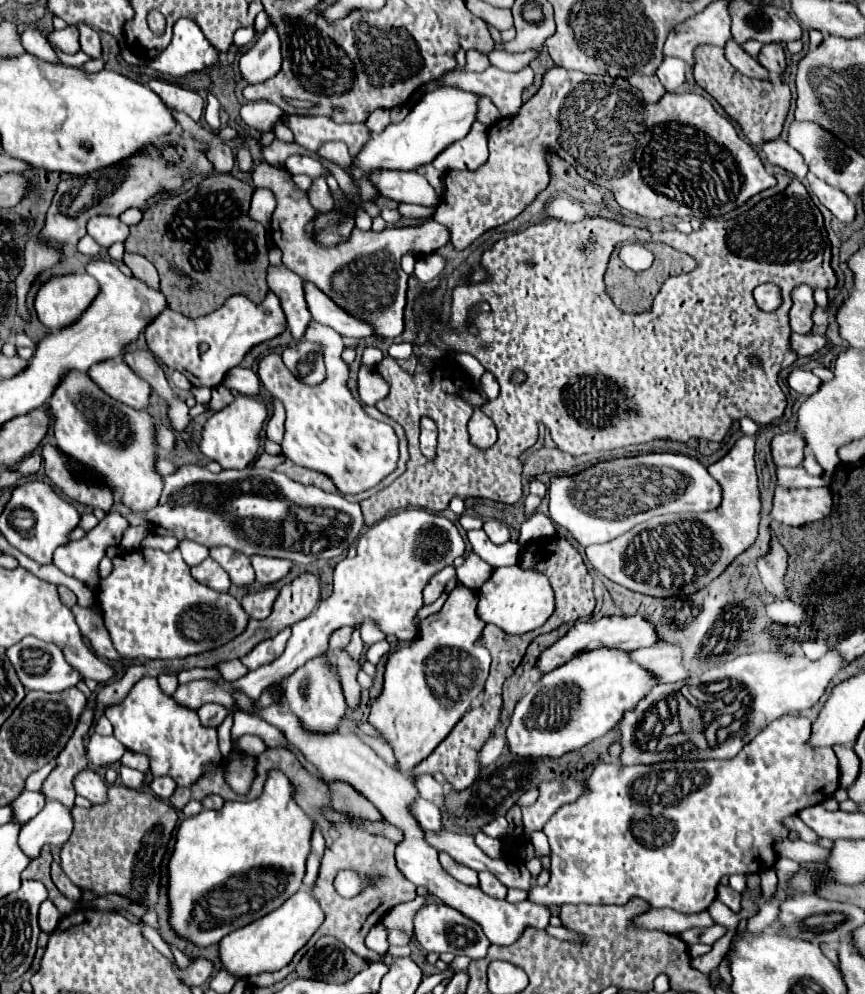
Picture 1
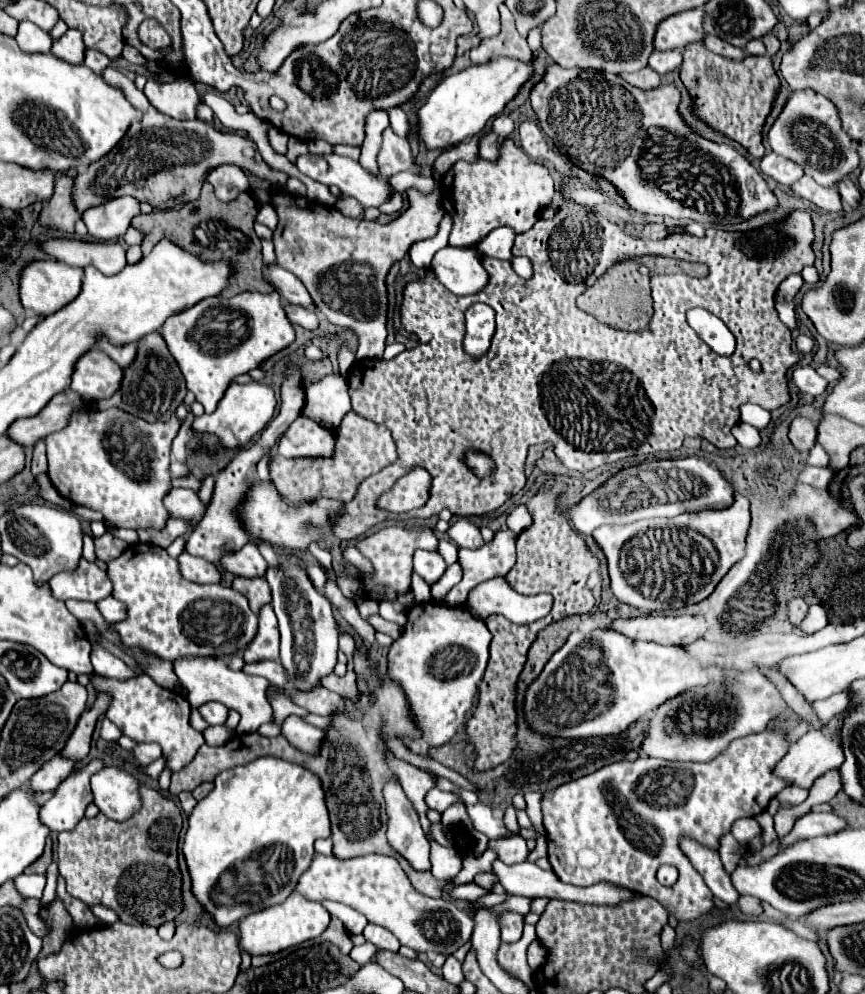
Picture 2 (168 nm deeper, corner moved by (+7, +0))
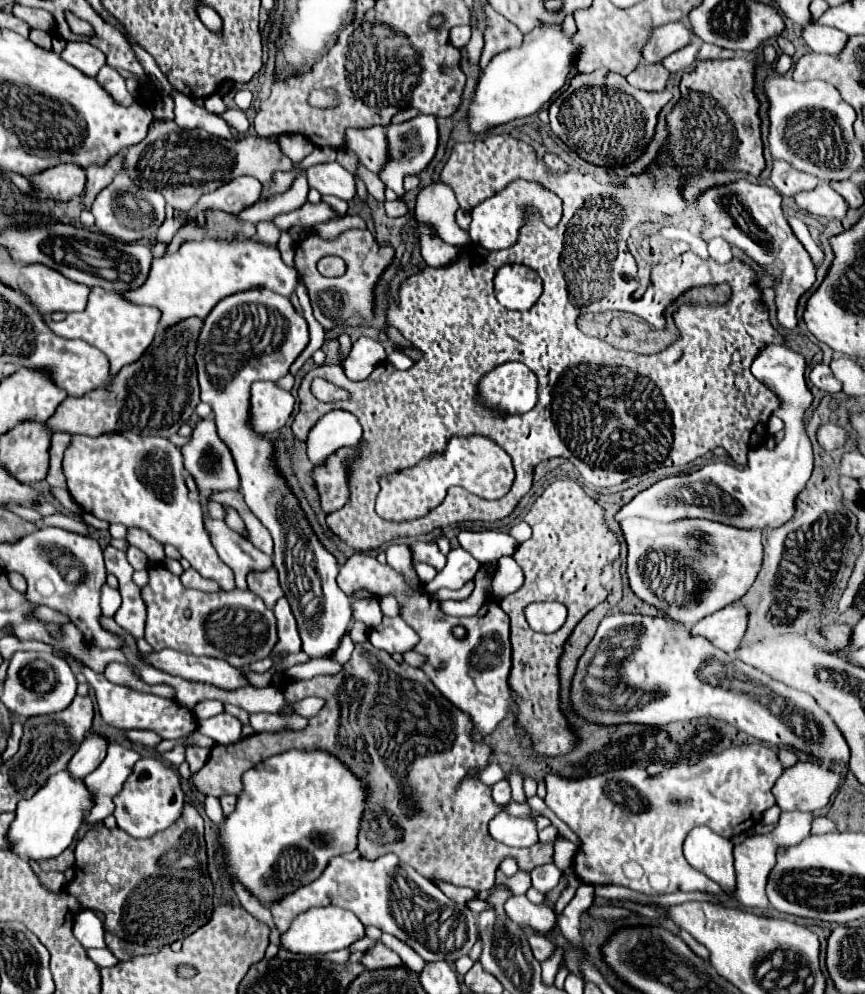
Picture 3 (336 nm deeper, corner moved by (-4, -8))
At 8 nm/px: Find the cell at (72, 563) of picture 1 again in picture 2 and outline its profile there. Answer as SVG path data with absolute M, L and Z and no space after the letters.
M81 558L77 570L73 574L55 574L51 578L51 590L55 598L61 600L89 600L97 602L111 594L111 580L107 578L105 570L99 570L93 562Z

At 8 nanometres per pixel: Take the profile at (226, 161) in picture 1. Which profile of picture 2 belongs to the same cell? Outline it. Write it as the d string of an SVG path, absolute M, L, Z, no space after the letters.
M221 164L221 166L213 168L209 172L207 180L213 184L217 198L223 202L237 198L239 192L249 190L249 180L247 180L245 172L233 164Z

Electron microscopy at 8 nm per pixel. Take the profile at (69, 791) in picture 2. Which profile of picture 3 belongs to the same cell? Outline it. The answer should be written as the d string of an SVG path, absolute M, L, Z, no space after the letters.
M110 744L108 754L102 764L84 778L86 787L94 792L94 808L90 810L85 823L100 822L114 812L112 796L118 794L128 774L132 774L132 766L140 760L140 754L122 744Z

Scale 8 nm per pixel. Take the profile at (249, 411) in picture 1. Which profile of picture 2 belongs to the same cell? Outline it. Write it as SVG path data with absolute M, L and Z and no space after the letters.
M249 382L249 384L231 384L217 404L217 410L213 414L203 414L193 420L193 428L199 432L207 432L217 436L221 448L225 450L239 450L243 448L255 434L259 434L267 422L273 418L275 410L275 394L269 386L259 384L259 382Z

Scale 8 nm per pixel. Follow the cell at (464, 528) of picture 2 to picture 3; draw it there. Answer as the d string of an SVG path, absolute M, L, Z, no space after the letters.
M482 530L482 532L460 532L458 542L468 550L480 564L496 562L502 556L512 556L516 552L516 540L510 534Z

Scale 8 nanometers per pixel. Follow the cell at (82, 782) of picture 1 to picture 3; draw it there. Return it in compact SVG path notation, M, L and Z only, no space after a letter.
M142 758L136 762L134 772L128 776L128 782L124 782L120 794L116 794L114 804L118 828L128 832L132 838L148 838L160 830L166 830L180 818L186 804L186 796L180 786L180 774L174 766L160 758Z

